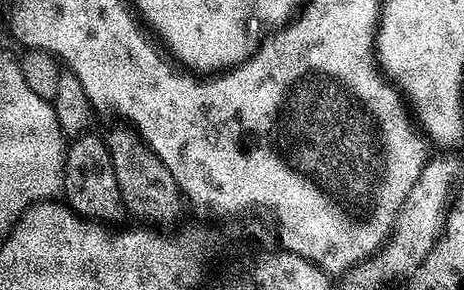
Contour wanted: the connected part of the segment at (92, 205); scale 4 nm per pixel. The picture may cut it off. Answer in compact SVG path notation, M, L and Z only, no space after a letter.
M93 131L83 132L73 137L66 145L66 174L62 178L62 192L65 203L80 216L95 222L114 222L118 215L123 215L124 205L120 186L112 166L106 141Z

